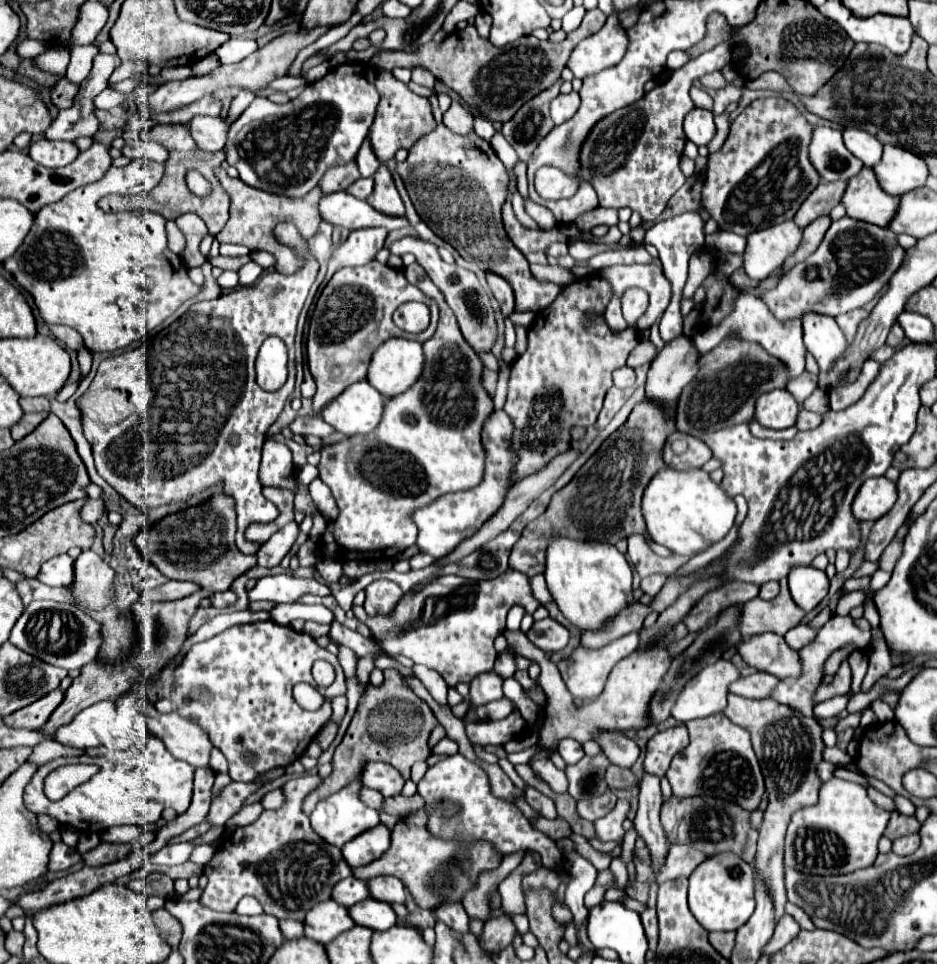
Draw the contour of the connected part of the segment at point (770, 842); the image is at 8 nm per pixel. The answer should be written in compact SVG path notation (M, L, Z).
M728 695L728 709L724 713L730 717L732 723L744 727L752 735L752 747L760 761L762 775L766 781L766 793L768 793L768 807L764 811L764 819L760 825L760 839L758 839L758 851L754 859L754 869L758 875L764 875L764 879L770 885L772 899L776 905L776 919L784 915L784 903L786 889L784 889L784 865L782 865L782 851L784 851L784 833L788 827L788 821L792 813L796 813L802 807L814 805L818 801L820 791L820 777L816 773L818 763L822 761L824 741L822 741L822 725L814 717L804 717L796 709L790 709L788 705L782 705L774 699L746 699L738 695Z

